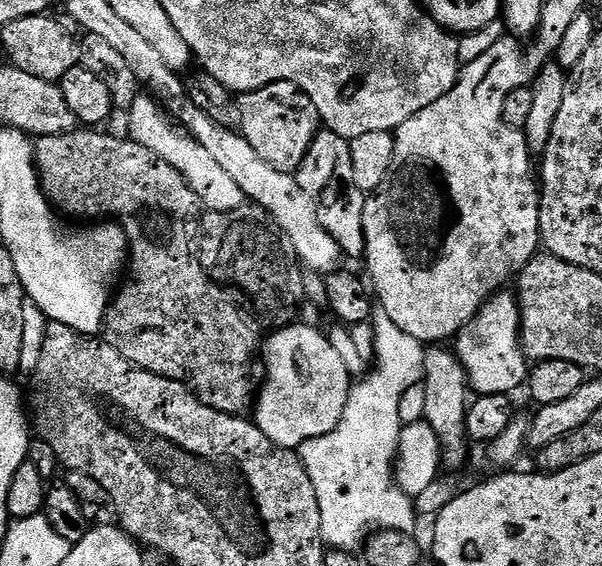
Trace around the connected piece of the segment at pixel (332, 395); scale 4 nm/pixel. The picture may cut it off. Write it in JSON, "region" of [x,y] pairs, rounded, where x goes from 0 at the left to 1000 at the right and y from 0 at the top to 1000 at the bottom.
{"region":[[[487,571],[477,574],[472,581],[457,583],[450,592],[452,597],[435,610],[435,638],[439,631],[439,689],[430,689],[429,707],[422,716],[422,749],[434,758],[442,769],[442,776],[449,776],[458,786],[465,786],[470,793],[497,795],[498,788],[508,784],[515,776],[533,772],[535,769],[548,769],[548,761],[555,761],[555,754],[561,754],[561,747],[568,740],[568,726],[575,726],[575,705],[580,691],[585,689],[588,673],[580,666],[575,655],[575,641],[568,641],[568,633],[561,629],[561,620],[555,620],[555,613],[548,606],[548,599],[537,587],[530,588],[530,580],[503,571]]]}

